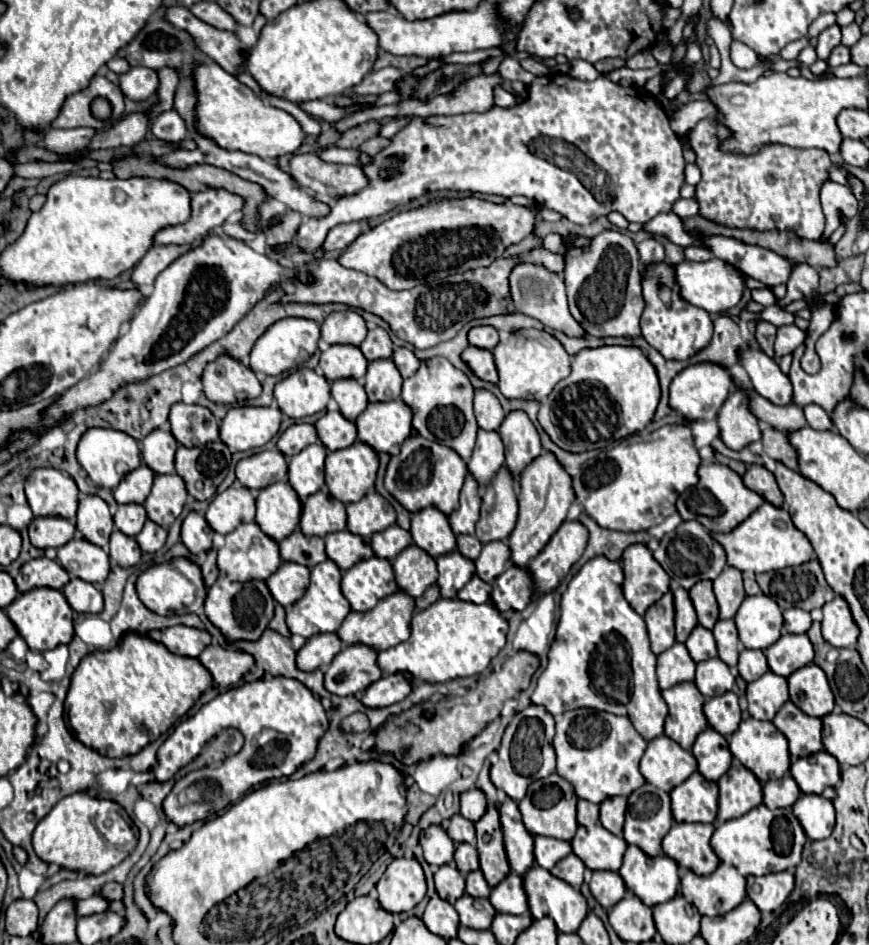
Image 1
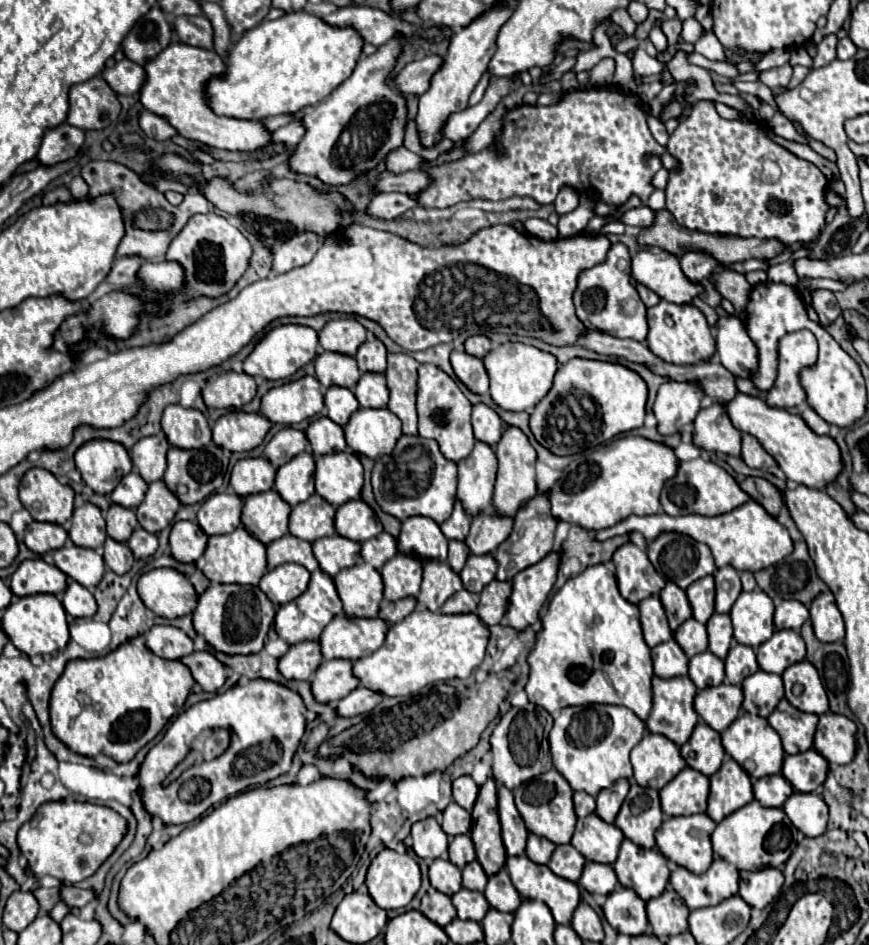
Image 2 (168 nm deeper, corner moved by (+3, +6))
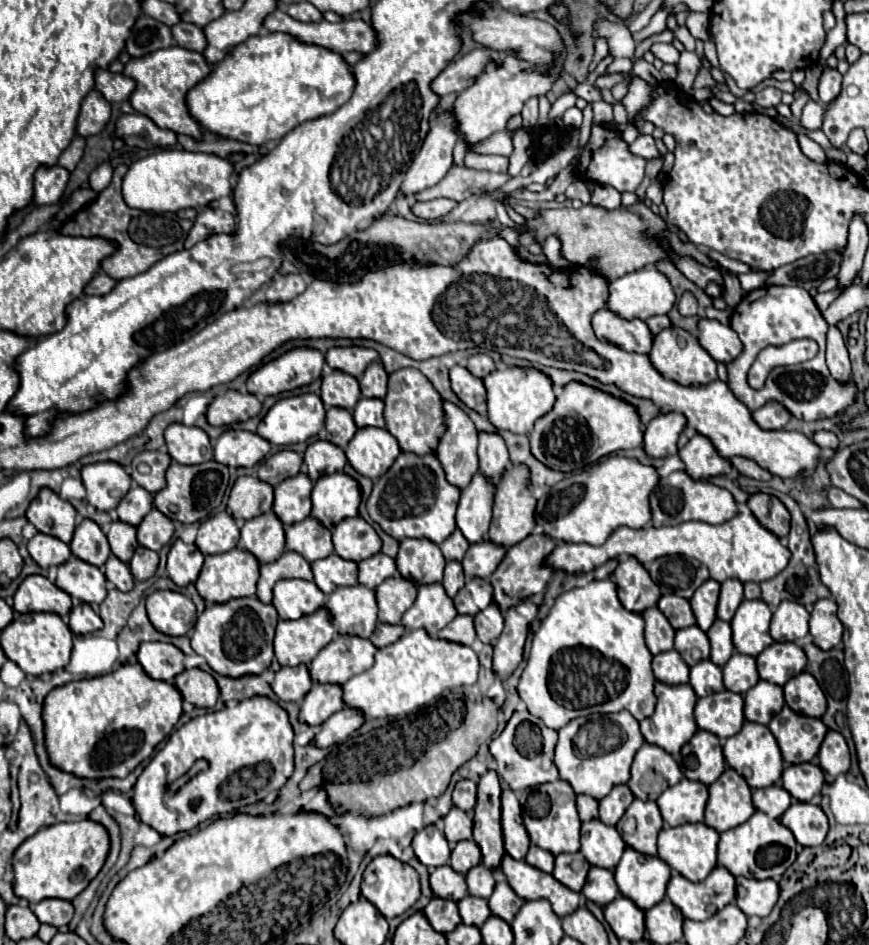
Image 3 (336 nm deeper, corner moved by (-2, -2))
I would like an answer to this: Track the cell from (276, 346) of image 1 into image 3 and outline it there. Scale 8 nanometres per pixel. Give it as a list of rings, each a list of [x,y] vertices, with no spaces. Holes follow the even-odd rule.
[[[292,348],[278,360],[250,374],[246,386],[254,396],[276,396],[312,384],[322,376],[324,356],[312,348]]]

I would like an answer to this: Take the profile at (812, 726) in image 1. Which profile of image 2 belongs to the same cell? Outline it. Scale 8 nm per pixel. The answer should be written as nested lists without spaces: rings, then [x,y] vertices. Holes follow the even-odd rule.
[[[783,698],[779,706],[773,710],[773,716],[769,716],[767,720],[781,736],[783,748],[787,754],[799,754],[813,746],[815,726],[819,720],[817,714],[801,712]]]

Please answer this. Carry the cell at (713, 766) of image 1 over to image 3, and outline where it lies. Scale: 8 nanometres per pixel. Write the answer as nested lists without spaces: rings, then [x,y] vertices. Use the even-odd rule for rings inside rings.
[[[698,730],[680,750],[680,768],[684,776],[706,786],[718,780],[724,772],[724,764],[720,740],[706,730]]]

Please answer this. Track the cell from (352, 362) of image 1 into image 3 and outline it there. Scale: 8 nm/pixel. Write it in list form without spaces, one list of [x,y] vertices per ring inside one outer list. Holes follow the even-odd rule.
[[[334,370],[332,374],[322,378],[322,394],[320,394],[322,402],[326,406],[334,406],[334,408],[346,408],[346,410],[354,410],[356,402],[360,400],[360,388],[358,388],[358,380],[354,376],[346,376],[344,372]]]

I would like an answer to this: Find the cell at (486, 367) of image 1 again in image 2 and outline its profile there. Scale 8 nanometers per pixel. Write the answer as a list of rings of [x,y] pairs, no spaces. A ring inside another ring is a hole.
[[[453,350],[451,364],[453,364],[453,370],[459,376],[459,380],[463,384],[467,384],[473,392],[477,392],[477,394],[489,392],[489,374],[487,374],[481,358],[471,356],[467,352]]]

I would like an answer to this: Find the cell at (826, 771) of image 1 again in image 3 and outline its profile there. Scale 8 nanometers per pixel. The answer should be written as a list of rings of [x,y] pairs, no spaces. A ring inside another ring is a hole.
[[[814,762],[796,764],[796,766],[784,768],[782,782],[784,782],[784,790],[792,798],[800,802],[810,802],[816,794],[820,794],[824,786],[824,772]]]

